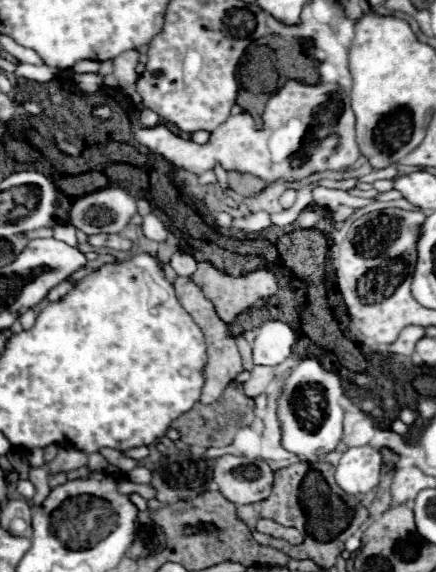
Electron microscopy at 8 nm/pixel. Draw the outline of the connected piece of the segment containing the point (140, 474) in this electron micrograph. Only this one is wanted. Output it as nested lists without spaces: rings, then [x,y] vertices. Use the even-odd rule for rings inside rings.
[[[136,467],[132,471],[128,471],[124,475],[126,481],[132,481],[132,483],[148,483],[150,481],[150,471],[146,467]]]

